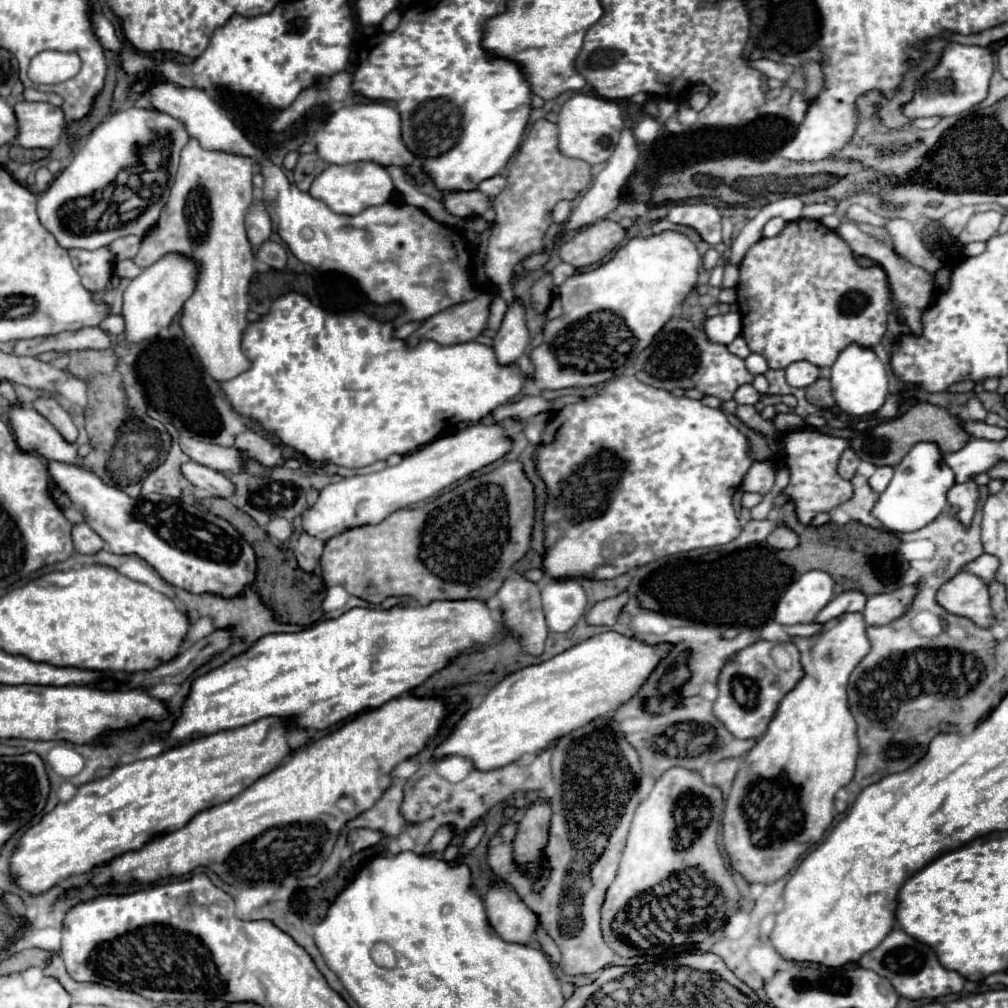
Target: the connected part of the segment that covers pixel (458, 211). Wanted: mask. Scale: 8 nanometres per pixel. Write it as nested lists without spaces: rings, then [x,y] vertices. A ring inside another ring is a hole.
[[[480,190],[446,192],[444,194],[444,208],[458,218],[482,216],[490,208],[490,198],[486,194],[482,194]]]

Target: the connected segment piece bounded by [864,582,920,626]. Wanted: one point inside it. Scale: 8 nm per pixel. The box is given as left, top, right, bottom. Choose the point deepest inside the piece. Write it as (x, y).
(883, 608)

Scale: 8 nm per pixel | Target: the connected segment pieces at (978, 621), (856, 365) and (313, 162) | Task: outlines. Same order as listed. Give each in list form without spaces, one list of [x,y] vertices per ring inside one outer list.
[[[958,572],[944,582],[936,592],[936,602],[954,616],[972,620],[978,628],[992,628],[996,624],[988,584],[970,572]]]
[[[850,344],[846,350],[840,352],[838,360],[830,368],[830,380],[832,380],[832,394],[836,404],[854,416],[866,416],[876,412],[890,390],[888,380],[888,368],[880,362],[880,358],[874,354],[872,348],[864,348],[858,344]]]
[[[300,154],[298,166],[294,170],[294,184],[302,190],[308,192],[308,186],[312,180],[326,168],[326,162],[318,154]]]

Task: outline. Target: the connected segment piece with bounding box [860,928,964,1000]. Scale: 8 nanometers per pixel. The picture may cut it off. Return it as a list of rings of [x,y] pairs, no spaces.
[[[896,928],[892,930],[878,948],[864,954],[860,958],[860,966],[876,970],[882,978],[888,978],[894,986],[894,990],[910,1000],[922,1000],[922,998],[940,998],[946,994],[958,994],[964,986],[964,978],[956,972],[946,970],[940,966],[940,960],[936,958],[936,952],[930,946],[924,946],[922,942],[916,942],[916,938],[908,938],[904,930]]]

